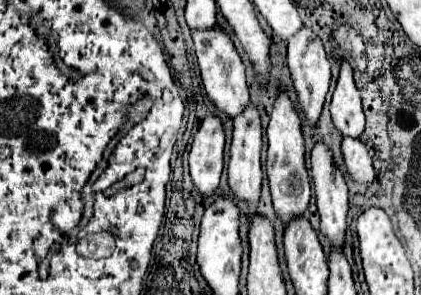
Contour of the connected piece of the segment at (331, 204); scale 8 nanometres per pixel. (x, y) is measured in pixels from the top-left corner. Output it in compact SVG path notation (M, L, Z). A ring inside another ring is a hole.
M317 143L311 153L311 177L317 197L317 213L321 219L321 235L325 235L331 247L343 247L345 243L345 219L347 219L347 183L333 163L333 155L325 143Z

